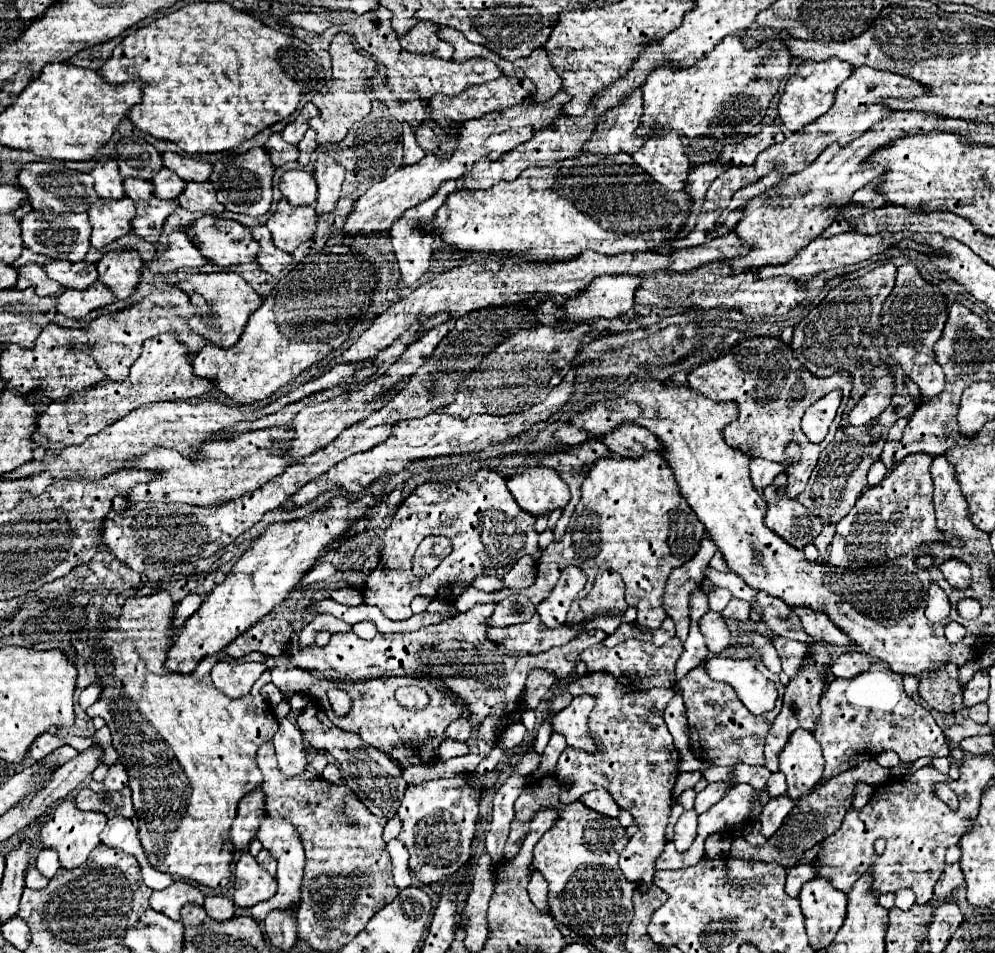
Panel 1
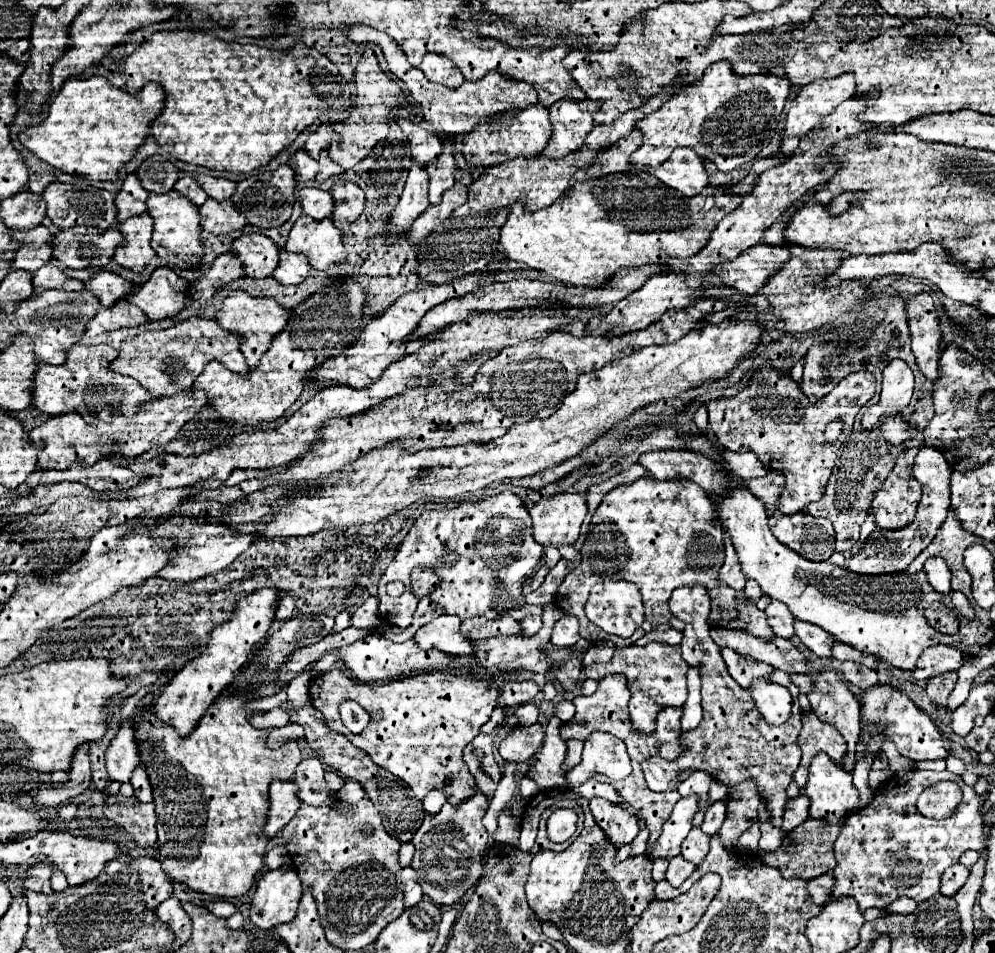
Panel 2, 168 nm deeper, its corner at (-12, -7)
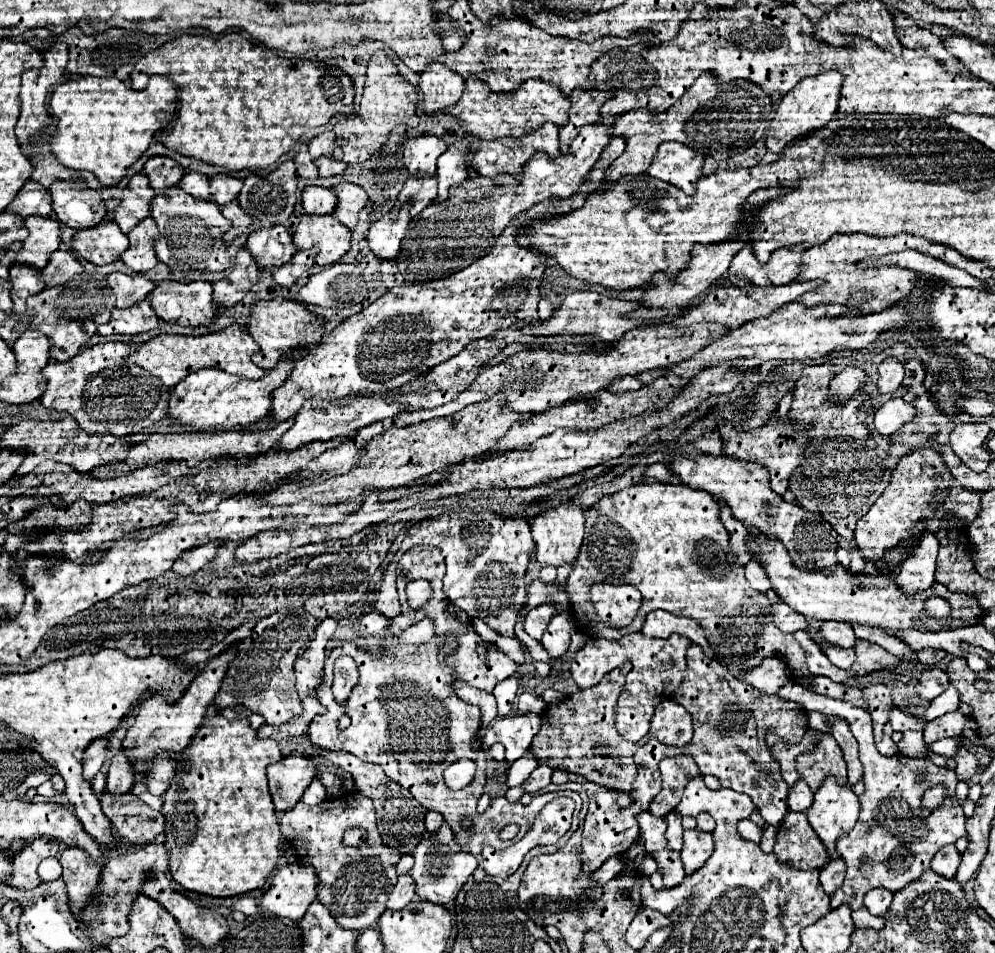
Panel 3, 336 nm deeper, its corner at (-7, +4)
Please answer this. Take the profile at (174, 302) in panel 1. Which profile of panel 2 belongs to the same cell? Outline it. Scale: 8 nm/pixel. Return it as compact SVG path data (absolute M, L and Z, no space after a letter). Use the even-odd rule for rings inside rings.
M190 318L184 324L172 326L168 330L142 332L140 336L122 344L118 358L110 364L110 368L118 374L136 378L142 386L146 386L156 398L174 396L192 386L196 376L204 370L204 366L212 360L222 362L228 370L248 376L250 368L240 352L240 334L224 330L214 320Z

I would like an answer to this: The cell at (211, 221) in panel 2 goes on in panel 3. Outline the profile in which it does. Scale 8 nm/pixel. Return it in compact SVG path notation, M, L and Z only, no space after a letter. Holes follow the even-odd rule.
M233 199L231 203L227 203L227 205L223 205L221 207L221 213L233 223L233 227L239 227L239 229L245 229L249 223L251 223L251 217L239 207L239 203L237 203L237 199Z

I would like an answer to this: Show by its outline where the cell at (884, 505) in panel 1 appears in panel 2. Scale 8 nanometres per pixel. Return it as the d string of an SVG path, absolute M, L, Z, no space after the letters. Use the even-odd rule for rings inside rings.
M924 446L916 456L916 466L912 468L912 472L916 480L922 484L922 492L924 492L914 522L894 532L874 530L866 546L850 560L846 560L848 570L856 574L894 574L894 572L906 570L918 558L918 554L928 546L928 542L932 542L932 538L936 536L936 530L940 530L940 526L944 524L944 518L948 516L948 506L950 506L950 474L952 474L950 464L946 462L940 450Z

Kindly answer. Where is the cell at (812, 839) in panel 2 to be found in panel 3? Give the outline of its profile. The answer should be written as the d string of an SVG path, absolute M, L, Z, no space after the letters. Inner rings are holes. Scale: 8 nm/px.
M787 813L779 825L773 853L781 863L797 869L821 869L829 863L829 851L807 823L805 813Z

